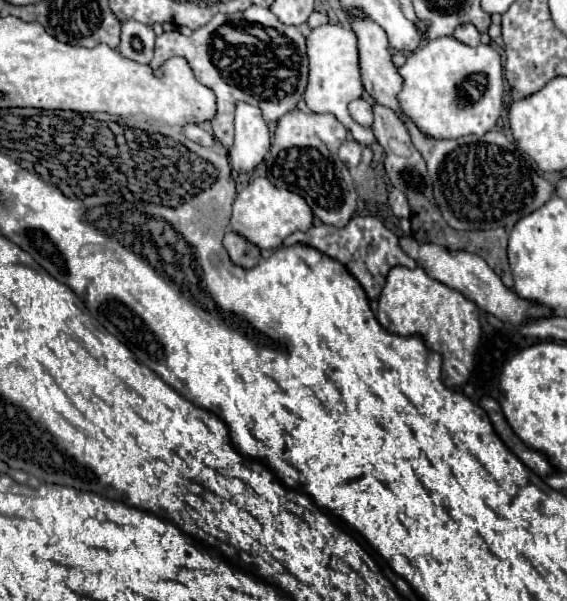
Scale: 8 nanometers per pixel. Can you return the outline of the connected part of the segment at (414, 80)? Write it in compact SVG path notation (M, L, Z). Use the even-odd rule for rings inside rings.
M435 38L427 40L425 46L417 48L407 56L407 62L399 68L403 78L403 88L397 94L401 112L411 118L411 122L427 136L435 140L455 140L467 134L483 136L495 128L495 122L503 110L503 68L501 56L485 44L475 48L455 42L455 38Z

